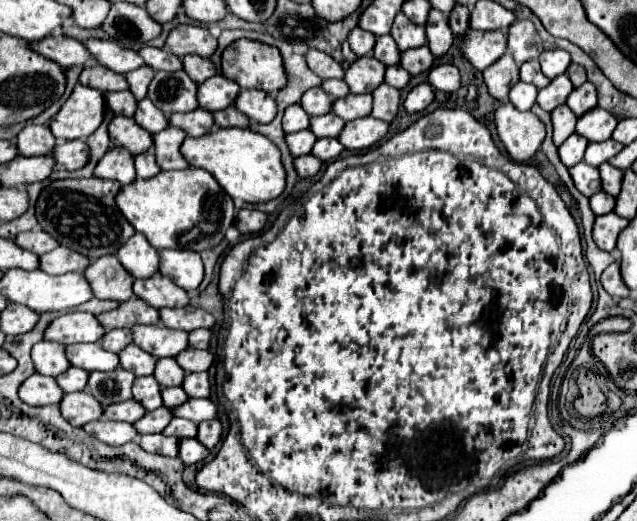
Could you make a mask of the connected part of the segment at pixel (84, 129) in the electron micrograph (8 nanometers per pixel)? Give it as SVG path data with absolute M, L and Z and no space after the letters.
M76 84L72 96L50 120L50 130L58 140L86 140L104 120L104 94Z

